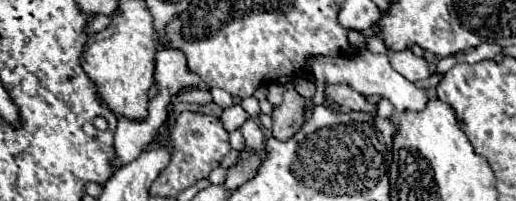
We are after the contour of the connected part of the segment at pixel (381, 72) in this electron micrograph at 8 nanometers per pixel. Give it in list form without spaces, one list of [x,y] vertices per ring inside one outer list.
[[[365,50],[365,52],[349,56],[349,58],[347,56],[313,56],[313,58],[307,58],[307,72],[313,76],[316,84],[316,92],[311,98],[315,105],[322,104],[324,88],[327,84],[347,84],[363,96],[377,94],[381,98],[387,98],[399,112],[403,112],[403,110],[423,110],[425,102],[429,100],[427,90],[417,88],[413,82],[405,80],[401,74],[397,74],[389,66],[387,54],[373,54],[373,52]]]

